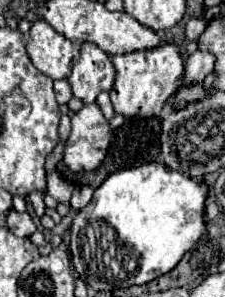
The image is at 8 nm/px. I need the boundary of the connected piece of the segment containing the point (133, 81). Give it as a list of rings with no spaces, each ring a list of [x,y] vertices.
[[[163,43],[155,49],[113,55],[113,65],[117,69],[117,75],[111,89],[111,101],[115,113],[121,113],[125,117],[159,115],[163,103],[175,93],[179,79],[183,77],[183,59],[177,43]]]

